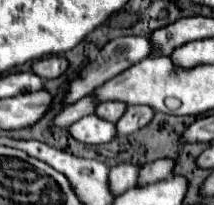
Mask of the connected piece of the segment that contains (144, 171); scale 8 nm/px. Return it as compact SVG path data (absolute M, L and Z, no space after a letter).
M152 161L150 165L142 167L140 173L138 173L138 187L144 187L144 185L150 185L150 183L158 183L162 179L168 179L172 175L172 169L174 169L174 161Z

